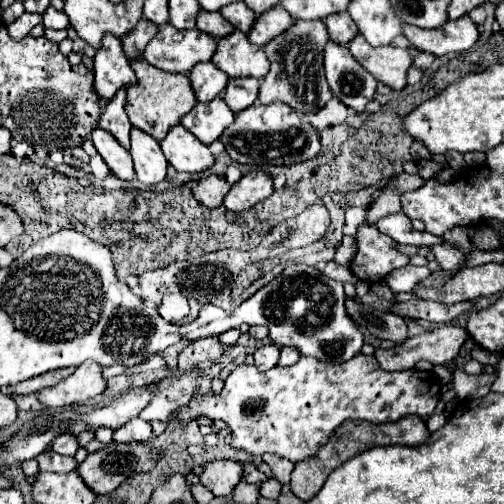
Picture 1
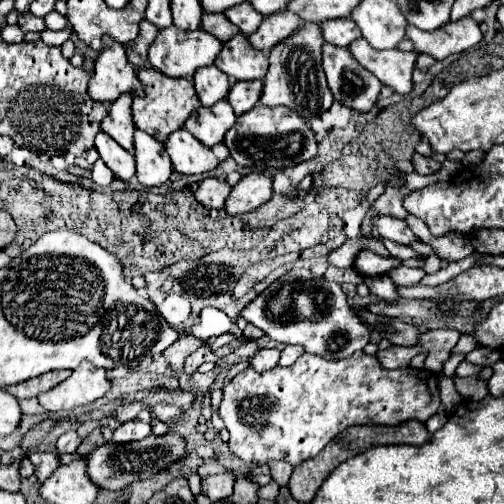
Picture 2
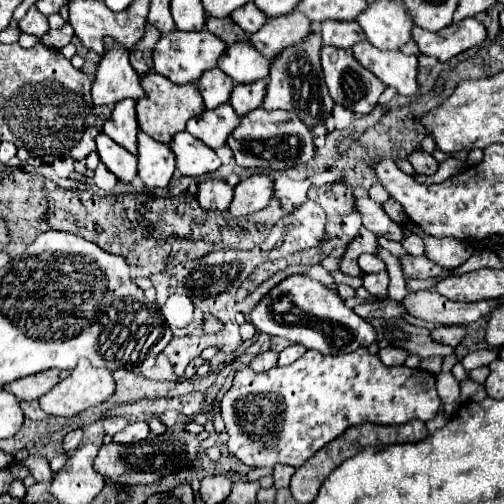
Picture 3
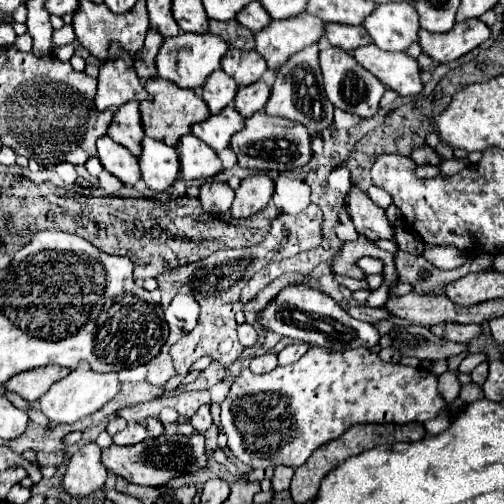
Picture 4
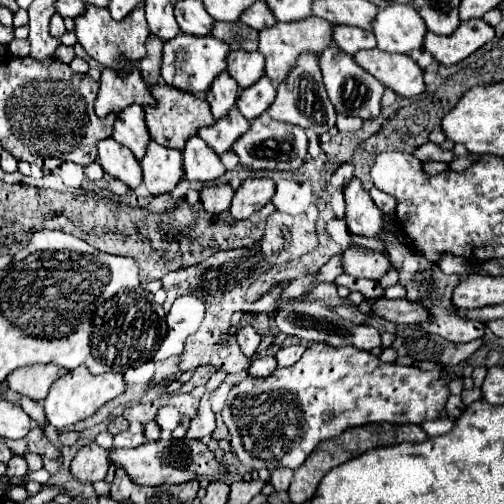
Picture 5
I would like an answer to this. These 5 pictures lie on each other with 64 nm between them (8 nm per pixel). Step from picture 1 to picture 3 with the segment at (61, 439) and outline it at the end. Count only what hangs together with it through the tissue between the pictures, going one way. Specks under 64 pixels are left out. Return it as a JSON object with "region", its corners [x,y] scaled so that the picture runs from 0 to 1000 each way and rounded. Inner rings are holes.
{"region":[[[143,853],[143,857],[135,857],[135,861],[127,865],[127,873],[123,873],[127,897],[151,893],[151,889],[159,885],[159,873],[163,873],[163,853]]]}

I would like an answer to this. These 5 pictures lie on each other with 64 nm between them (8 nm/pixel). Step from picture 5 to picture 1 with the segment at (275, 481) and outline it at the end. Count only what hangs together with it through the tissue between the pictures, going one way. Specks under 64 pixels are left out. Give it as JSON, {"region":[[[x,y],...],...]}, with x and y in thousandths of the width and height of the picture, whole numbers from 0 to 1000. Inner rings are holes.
{"region":[[[524,901],[520,913],[540,929],[544,948],[552,948],[556,960],[575,960],[575,940],[583,933],[583,921],[575,913],[563,913],[560,905],[540,905],[540,901]]]}

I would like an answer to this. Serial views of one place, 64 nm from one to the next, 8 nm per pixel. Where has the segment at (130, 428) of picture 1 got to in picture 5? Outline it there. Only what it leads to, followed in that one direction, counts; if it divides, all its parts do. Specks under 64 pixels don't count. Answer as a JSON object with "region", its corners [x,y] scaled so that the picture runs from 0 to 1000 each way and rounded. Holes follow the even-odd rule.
{"region":[[[250,853],[250,857],[238,857],[238,861],[226,865],[226,885],[222,889],[270,889],[270,885],[278,885],[286,877],[290,877],[286,857],[262,861],[258,853]]]}

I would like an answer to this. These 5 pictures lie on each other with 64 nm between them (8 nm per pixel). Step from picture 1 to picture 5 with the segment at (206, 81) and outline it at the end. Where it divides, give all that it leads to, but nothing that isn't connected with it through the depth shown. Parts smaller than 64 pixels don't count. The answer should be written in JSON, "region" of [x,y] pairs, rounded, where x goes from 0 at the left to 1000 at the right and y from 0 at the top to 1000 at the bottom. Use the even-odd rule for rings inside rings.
{"region":[[[440,143],[440,151],[429,151],[429,159],[421,163],[421,175],[413,175],[409,183],[409,202],[417,206],[429,238],[444,234],[452,218],[468,206],[472,183],[476,183],[476,171],[452,143]]]}

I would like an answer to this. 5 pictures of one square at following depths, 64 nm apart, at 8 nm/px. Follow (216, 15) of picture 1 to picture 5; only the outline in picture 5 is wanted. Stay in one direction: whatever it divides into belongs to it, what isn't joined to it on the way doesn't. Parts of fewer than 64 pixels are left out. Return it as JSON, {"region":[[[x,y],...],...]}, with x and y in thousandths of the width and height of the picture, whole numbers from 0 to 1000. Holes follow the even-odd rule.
{"region":[[[425,44],[421,71],[452,83],[460,99],[508,99],[512,95],[512,63],[500,60],[496,52],[472,44]]]}

